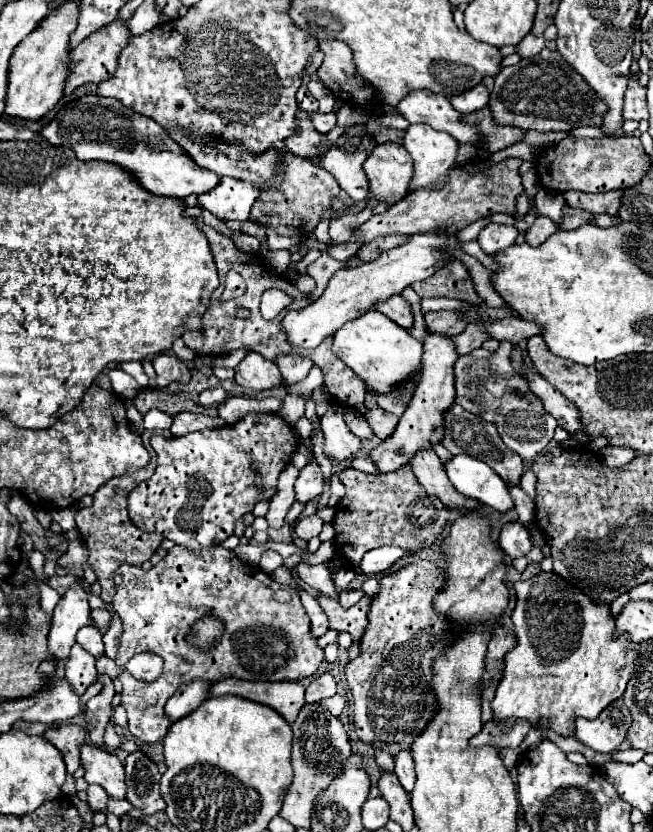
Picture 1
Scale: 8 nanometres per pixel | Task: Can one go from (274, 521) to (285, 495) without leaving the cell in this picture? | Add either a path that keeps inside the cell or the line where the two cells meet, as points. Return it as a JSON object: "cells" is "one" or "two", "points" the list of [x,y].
{"cells":"one","points":[[280,509]]}

